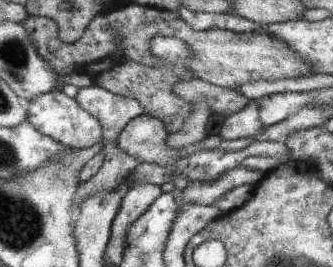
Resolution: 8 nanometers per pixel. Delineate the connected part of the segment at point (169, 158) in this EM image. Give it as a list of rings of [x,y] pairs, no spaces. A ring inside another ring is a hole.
[[[141,114],[129,120],[117,136],[117,146],[141,163],[156,164],[164,168],[174,168],[177,149],[165,144],[166,131],[163,124],[151,116]]]

